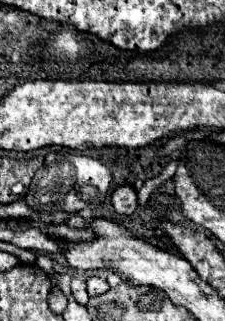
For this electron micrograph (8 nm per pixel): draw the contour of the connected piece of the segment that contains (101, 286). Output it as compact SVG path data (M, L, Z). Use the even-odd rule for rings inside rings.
M91 276L87 280L87 292L89 296L97 296L97 294L103 294L109 290L109 284L103 280L103 278L97 278L97 276Z

